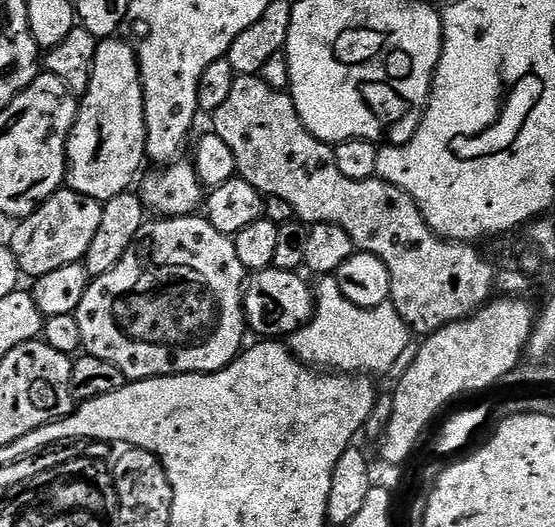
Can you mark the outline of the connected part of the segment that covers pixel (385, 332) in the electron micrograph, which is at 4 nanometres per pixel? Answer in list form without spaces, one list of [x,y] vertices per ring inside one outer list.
[[[323,276],[319,283],[314,293],[316,313],[307,325],[289,336],[292,353],[309,366],[345,374],[389,372],[395,358],[412,342],[412,332],[392,303],[366,309],[347,301],[335,276]]]

